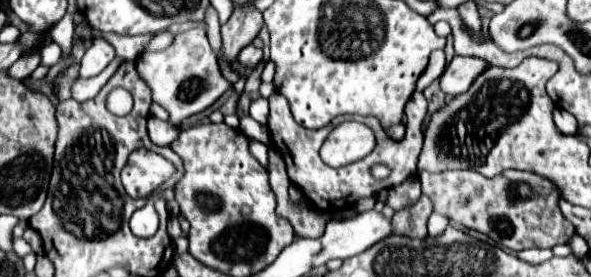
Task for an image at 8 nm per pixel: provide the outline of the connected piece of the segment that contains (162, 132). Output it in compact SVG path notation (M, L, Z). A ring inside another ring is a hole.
M150 116L150 118L148 118L148 134L150 134L150 138L152 138L154 144L168 146L170 142L174 142L174 138L176 138L178 132L176 132L174 128L170 128L168 122Z

